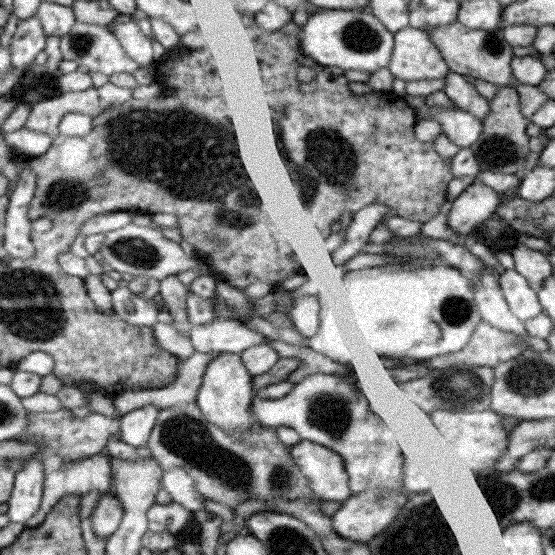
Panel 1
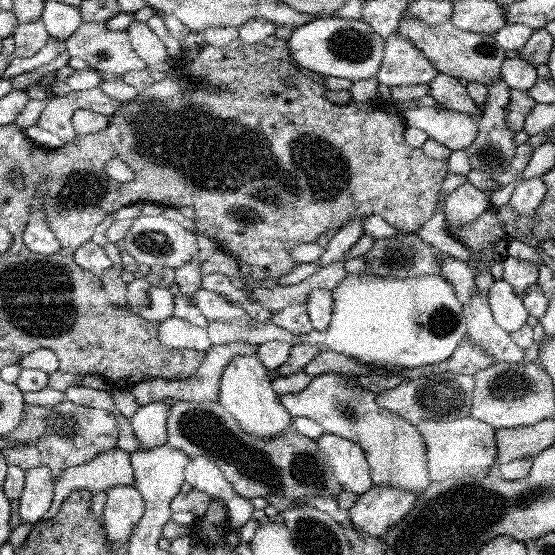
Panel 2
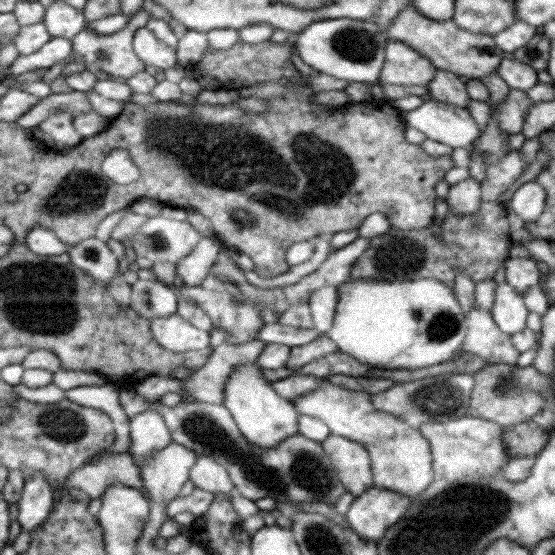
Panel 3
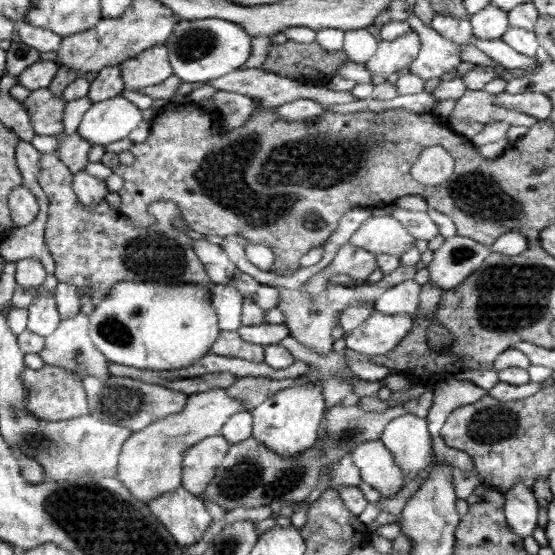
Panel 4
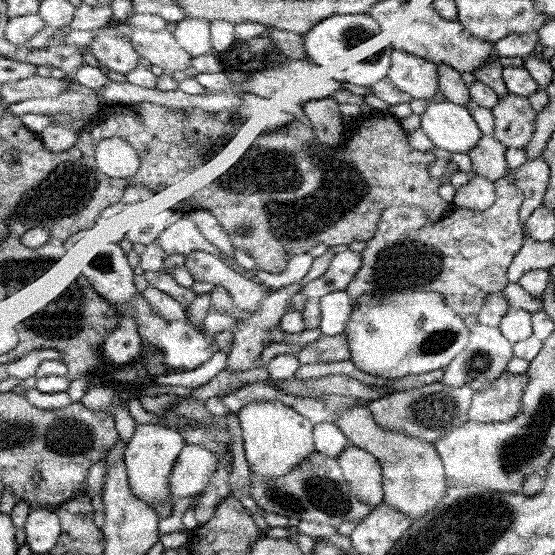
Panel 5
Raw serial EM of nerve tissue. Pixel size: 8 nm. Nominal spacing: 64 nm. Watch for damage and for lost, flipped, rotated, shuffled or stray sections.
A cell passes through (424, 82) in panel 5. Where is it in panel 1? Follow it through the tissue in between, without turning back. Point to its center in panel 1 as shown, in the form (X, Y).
(416, 57)

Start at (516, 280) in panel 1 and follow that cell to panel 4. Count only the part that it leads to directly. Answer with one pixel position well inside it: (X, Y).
(42, 319)

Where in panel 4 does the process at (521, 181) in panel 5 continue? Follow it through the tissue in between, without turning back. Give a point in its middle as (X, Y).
(27, 242)

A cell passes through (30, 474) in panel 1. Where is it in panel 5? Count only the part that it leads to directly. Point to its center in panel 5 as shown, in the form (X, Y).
(45, 527)

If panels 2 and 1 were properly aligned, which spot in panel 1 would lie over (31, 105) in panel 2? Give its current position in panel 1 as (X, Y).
(24, 108)

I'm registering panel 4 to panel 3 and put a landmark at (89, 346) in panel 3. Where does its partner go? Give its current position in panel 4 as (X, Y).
(465, 346)

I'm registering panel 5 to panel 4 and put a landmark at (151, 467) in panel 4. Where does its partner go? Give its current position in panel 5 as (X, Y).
(411, 478)

